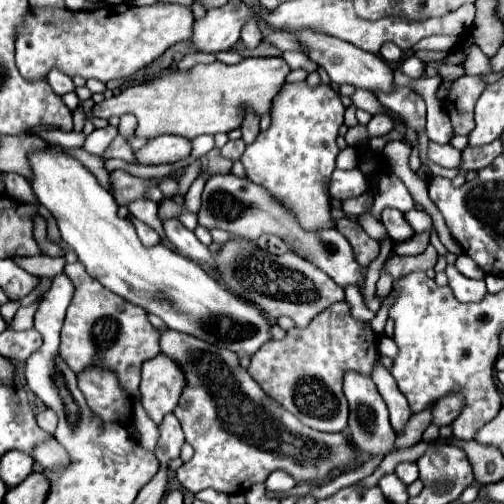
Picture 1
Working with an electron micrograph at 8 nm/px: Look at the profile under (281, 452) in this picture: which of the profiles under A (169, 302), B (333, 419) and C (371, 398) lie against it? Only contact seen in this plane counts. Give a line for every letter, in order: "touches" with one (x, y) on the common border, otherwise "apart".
A: touches (203, 340)
B: touches (287, 409)
C: touches (348, 437)

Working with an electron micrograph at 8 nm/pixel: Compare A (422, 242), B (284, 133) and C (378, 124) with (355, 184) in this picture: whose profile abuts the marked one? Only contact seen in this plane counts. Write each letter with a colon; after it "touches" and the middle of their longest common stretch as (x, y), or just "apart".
A: apart
B: touches (329, 183)
C: apart

